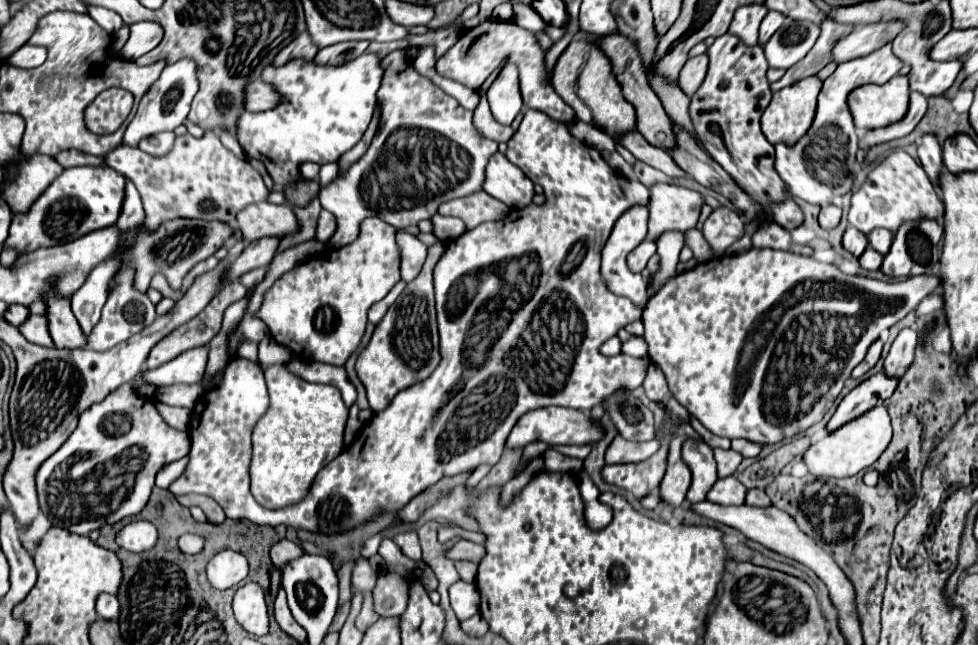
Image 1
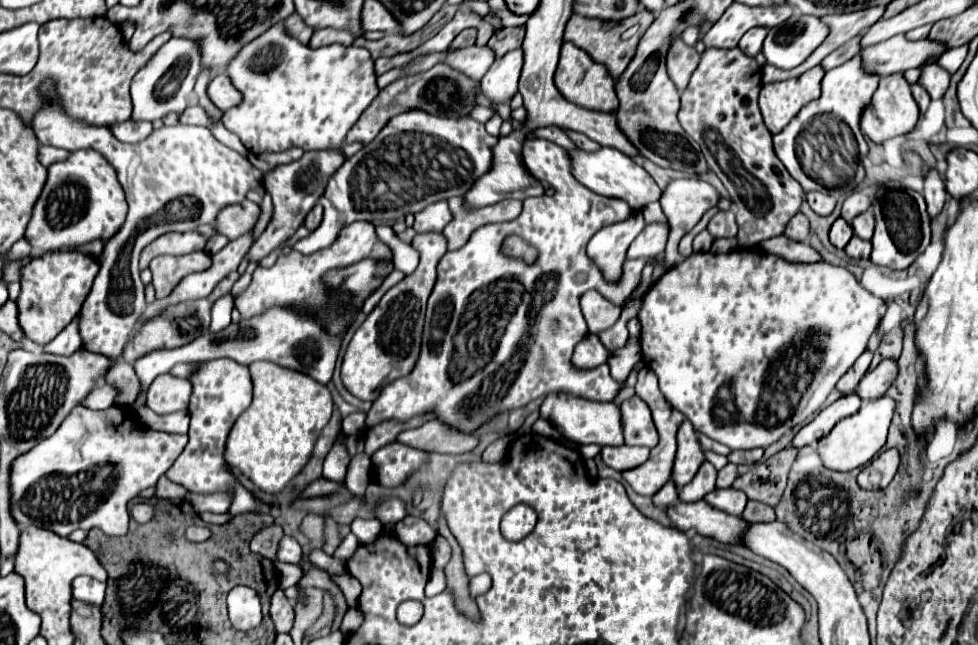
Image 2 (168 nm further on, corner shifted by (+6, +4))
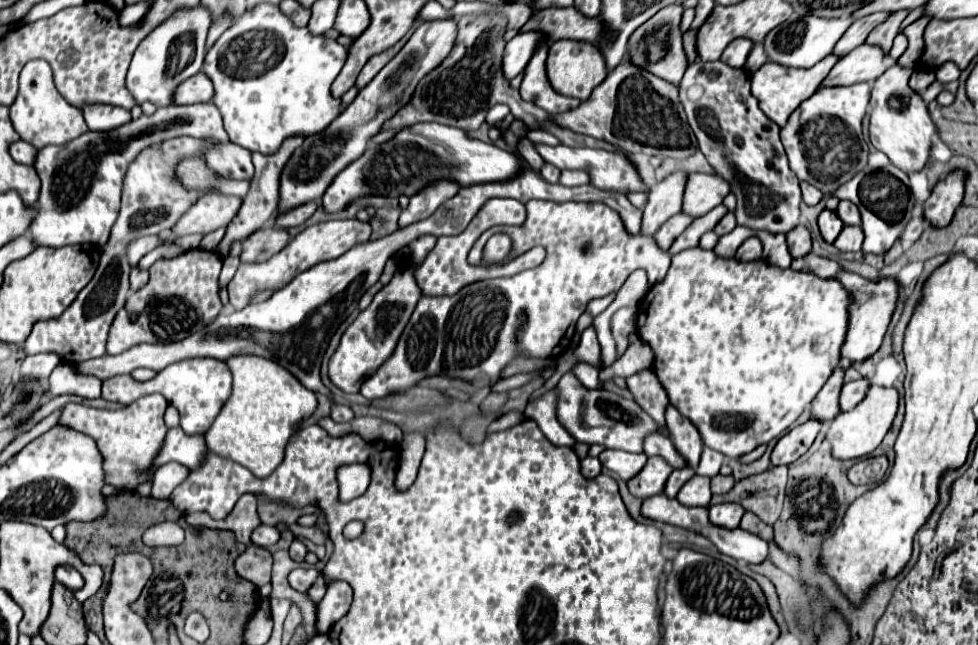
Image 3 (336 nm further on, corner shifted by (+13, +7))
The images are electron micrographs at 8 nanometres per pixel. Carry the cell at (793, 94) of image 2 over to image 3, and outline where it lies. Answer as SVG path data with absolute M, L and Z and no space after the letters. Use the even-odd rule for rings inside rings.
M829 55L825 59L821 59L817 65L809 67L809 69L791 69L791 67L783 67L779 63L765 63L761 69L757 69L751 77L751 93L757 97L761 111L779 127L785 127L789 115L795 111L795 107L809 99L809 95L813 95L821 81L827 77L827 73L831 71L831 67L835 65L835 57Z

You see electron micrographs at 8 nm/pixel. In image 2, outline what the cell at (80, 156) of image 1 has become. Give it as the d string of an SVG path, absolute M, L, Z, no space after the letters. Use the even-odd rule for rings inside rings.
M40 146L40 150L38 150L38 162L42 162L42 166L50 166L50 164L66 160L66 158L68 158L68 152L62 148Z

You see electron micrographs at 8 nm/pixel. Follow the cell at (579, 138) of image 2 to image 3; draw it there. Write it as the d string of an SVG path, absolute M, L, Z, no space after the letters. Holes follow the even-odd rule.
M501 13L487 15L487 17L475 17L475 15L463 15L457 23L457 39L451 49L451 53L433 69L429 71L417 85L415 93L411 95L411 101L405 103L391 119L383 123L381 129L401 129L411 123L419 121L435 121L451 127L459 127L463 131L473 131L485 121L485 113L497 105L505 103L509 105L511 113L519 119L523 119L529 127L543 129L547 133L553 133L563 145L571 147L593 147L593 149L615 149L607 141L591 139L589 135L579 135L571 129L555 125L551 115L545 115L543 109L535 107L533 103L527 103L521 99L519 91L509 87L509 81L503 79L501 73L501 55L503 55L503 33L505 33L507 19Z

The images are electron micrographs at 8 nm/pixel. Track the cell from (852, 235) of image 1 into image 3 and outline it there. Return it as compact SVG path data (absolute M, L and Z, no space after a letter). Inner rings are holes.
M825 209L819 215L819 231L827 243L833 243L837 239L837 235L841 233L841 229L843 229L843 221L835 215L835 211Z

